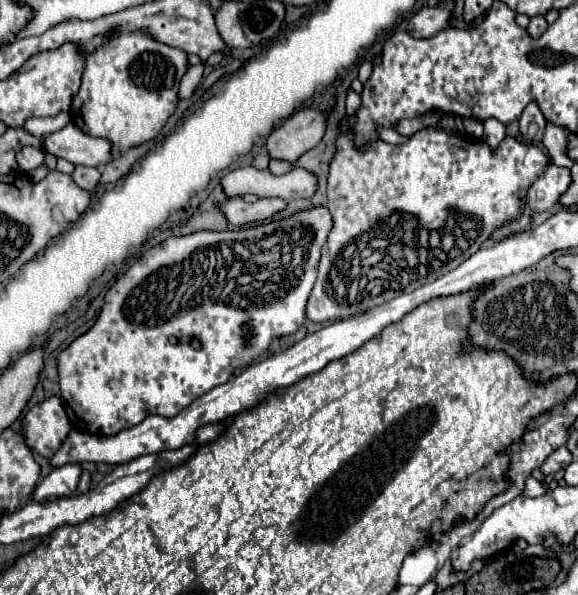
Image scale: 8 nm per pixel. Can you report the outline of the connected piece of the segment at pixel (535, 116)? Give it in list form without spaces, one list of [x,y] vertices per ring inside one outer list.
[[[529,103],[525,107],[525,111],[523,111],[523,115],[519,117],[519,129],[521,129],[523,137],[527,137],[527,127],[531,123],[537,123],[541,129],[545,127],[545,119],[543,119],[543,115],[541,115],[541,111],[539,111],[539,107],[535,103]]]

